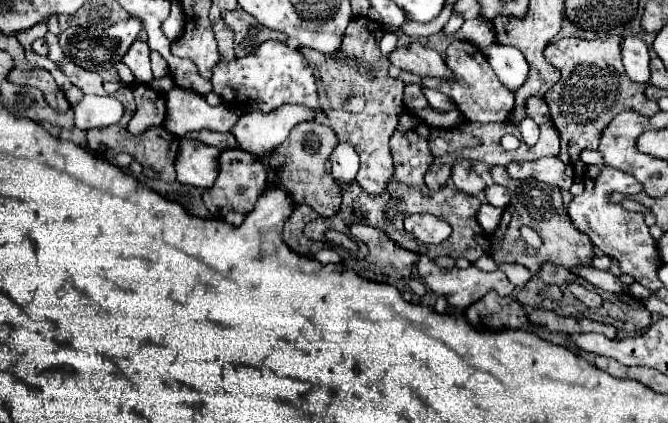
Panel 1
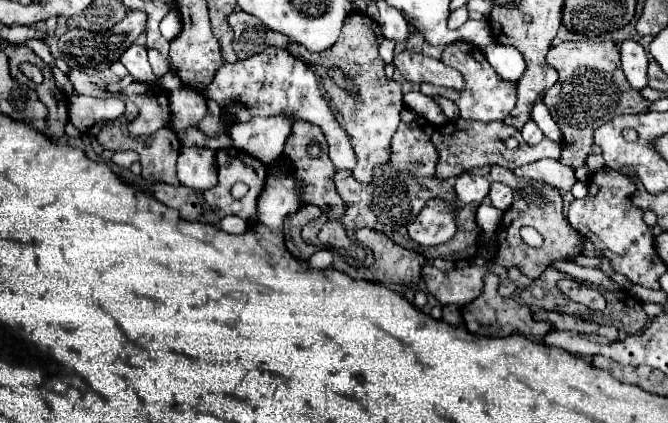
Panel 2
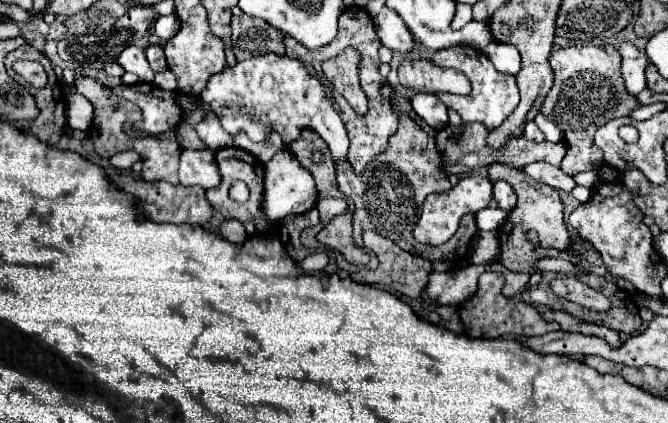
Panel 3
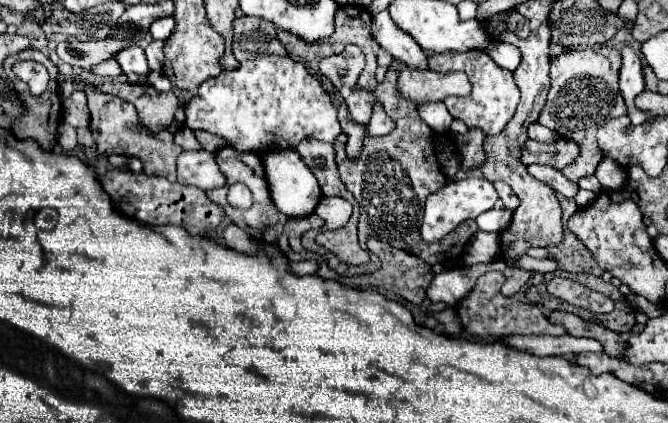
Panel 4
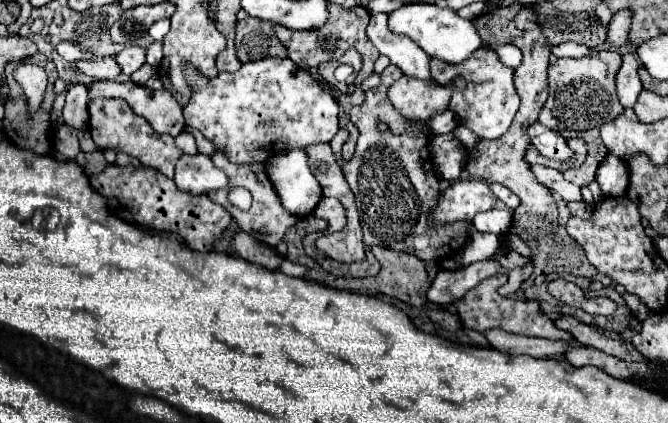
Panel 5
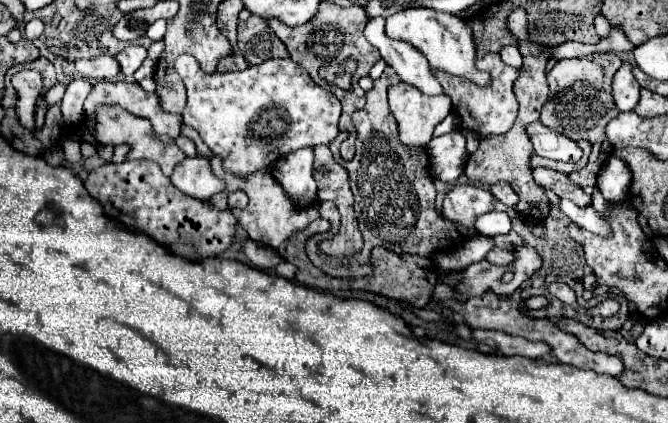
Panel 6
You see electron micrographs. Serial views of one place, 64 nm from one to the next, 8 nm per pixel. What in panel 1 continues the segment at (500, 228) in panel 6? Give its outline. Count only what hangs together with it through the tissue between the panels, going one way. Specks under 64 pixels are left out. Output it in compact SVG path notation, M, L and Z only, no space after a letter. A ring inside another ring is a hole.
M482 204L480 210L478 210L478 224L490 234L496 230L498 222L500 222L500 216L502 216L502 208L496 208L496 206L490 206L490 204Z

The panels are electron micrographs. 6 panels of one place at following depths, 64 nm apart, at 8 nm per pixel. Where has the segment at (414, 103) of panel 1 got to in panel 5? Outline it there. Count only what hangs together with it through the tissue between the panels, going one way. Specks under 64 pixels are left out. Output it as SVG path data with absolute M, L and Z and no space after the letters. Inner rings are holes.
M450 110L442 112L440 116L434 116L434 120L430 124L432 134L446 134L446 132L452 132L456 126L458 126L458 118Z

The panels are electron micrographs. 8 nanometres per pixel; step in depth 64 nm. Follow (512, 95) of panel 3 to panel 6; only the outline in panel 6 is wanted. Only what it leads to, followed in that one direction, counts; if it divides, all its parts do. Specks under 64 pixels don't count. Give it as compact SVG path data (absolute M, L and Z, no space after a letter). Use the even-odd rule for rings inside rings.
M488 54L484 56L482 60L476 60L476 66L480 70L486 70L492 74L492 84L488 88L476 88L476 84L472 84L470 80L460 80L460 78L452 78L444 72L438 72L434 74L444 92L450 96L452 100L452 110L460 116L462 120L462 126L468 128L468 130L474 130L476 134L480 136L488 136L488 134L504 134L512 128L514 120L516 120L516 112L518 112L518 104L516 104L516 98L512 96L512 84L514 80L518 78L518 70L506 66L498 54Z

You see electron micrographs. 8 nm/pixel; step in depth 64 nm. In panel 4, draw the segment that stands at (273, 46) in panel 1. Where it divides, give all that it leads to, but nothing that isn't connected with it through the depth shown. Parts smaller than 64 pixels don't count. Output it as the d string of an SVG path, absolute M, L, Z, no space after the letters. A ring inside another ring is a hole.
M260 56L254 60L246 60L240 68L232 72L222 72L216 78L204 80L196 92L196 96L186 106L186 126L190 130L206 130L226 140L226 144L242 154L268 154L280 152L288 148L296 148L304 138L316 138L322 142L334 144L338 134L342 132L336 106L332 104L330 94L320 86L320 82L308 74L304 64L294 62L288 56Z

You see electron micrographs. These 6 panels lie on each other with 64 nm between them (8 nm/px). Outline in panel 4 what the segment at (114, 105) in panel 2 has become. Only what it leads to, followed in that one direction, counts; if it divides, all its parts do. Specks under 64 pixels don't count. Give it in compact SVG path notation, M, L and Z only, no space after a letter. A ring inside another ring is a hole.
M74 90L62 106L62 120L74 128L86 128L90 124L90 112L86 106L84 90Z

